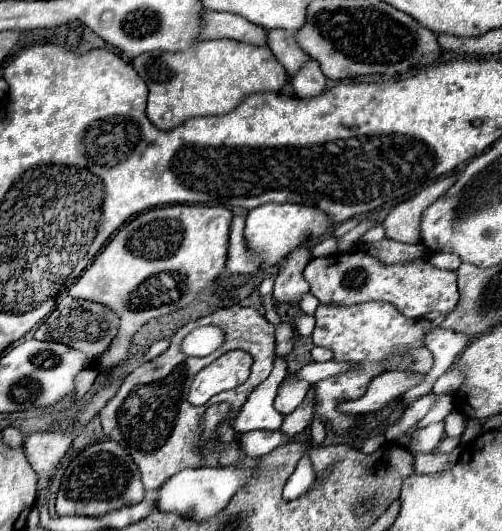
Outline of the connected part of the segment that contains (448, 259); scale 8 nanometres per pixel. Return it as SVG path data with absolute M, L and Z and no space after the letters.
M432 254L428 262L434 268L442 268L442 270L454 270L460 266L460 258L456 258L456 254Z

